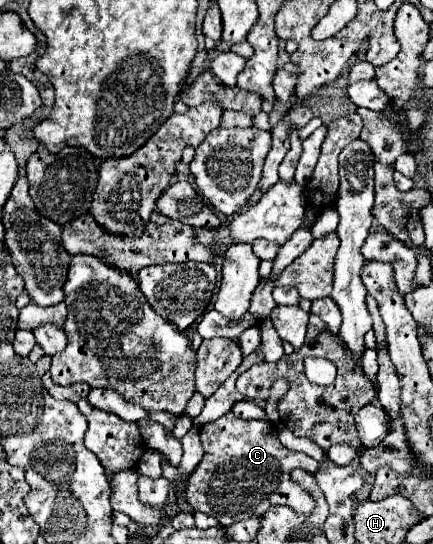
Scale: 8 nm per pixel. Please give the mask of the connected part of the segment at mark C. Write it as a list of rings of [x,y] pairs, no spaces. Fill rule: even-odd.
[[[229,411],[217,421],[203,425],[199,429],[199,437],[205,455],[191,475],[189,505],[193,505],[195,511],[203,511],[215,517],[221,525],[229,527],[231,523],[245,521],[255,515],[261,517],[271,505],[289,505],[299,513],[309,513],[315,507],[313,497],[291,481],[289,471],[301,467],[303,471],[315,475],[319,465],[303,453],[285,449],[275,437],[275,425],[253,419],[245,421]]]

